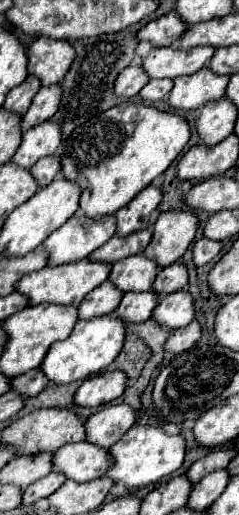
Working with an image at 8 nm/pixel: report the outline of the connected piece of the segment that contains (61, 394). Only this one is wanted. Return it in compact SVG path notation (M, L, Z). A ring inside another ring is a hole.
M68 383L68 385L60 385L60 387L52 387L48 385L44 391L40 391L40 395L32 397L26 401L24 411L34 411L40 407L62 407L62 405L72 405L72 395L74 391L80 387L80 383Z

